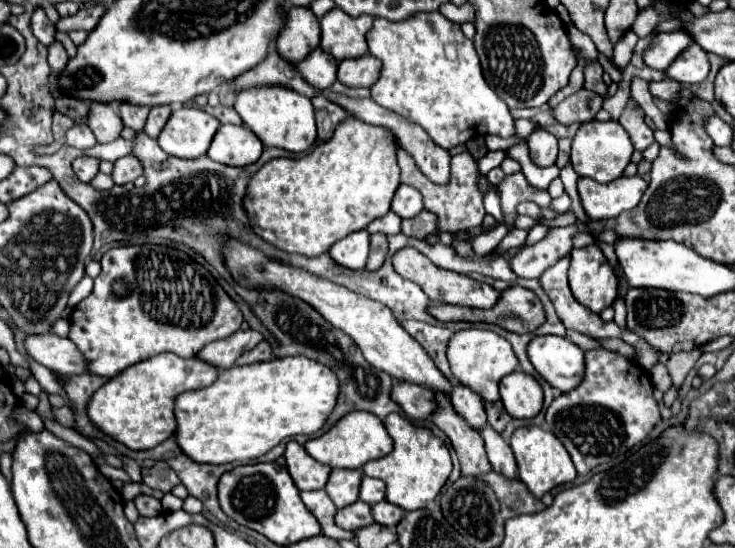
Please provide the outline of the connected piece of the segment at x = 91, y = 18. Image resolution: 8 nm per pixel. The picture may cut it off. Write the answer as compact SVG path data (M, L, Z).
M96 4L96 6L90 6L90 8L80 8L76 16L60 18L60 22L56 24L56 30L58 32L70 32L70 30L92 32L96 28L96 24L100 22L104 12L106 12L106 6L102 6L102 4Z

